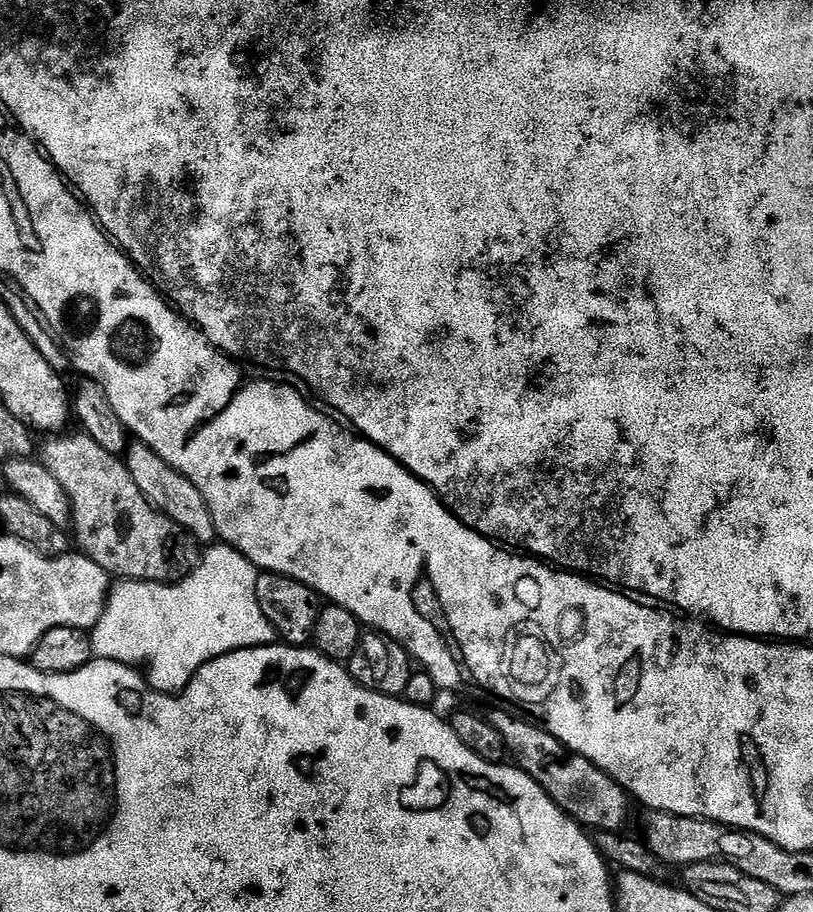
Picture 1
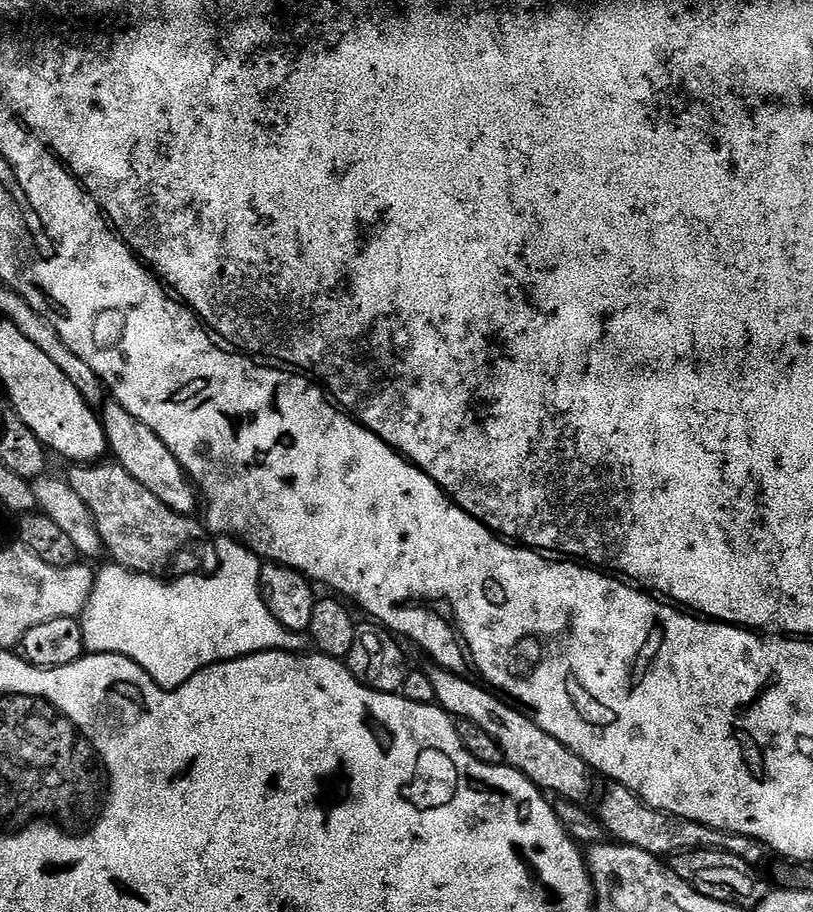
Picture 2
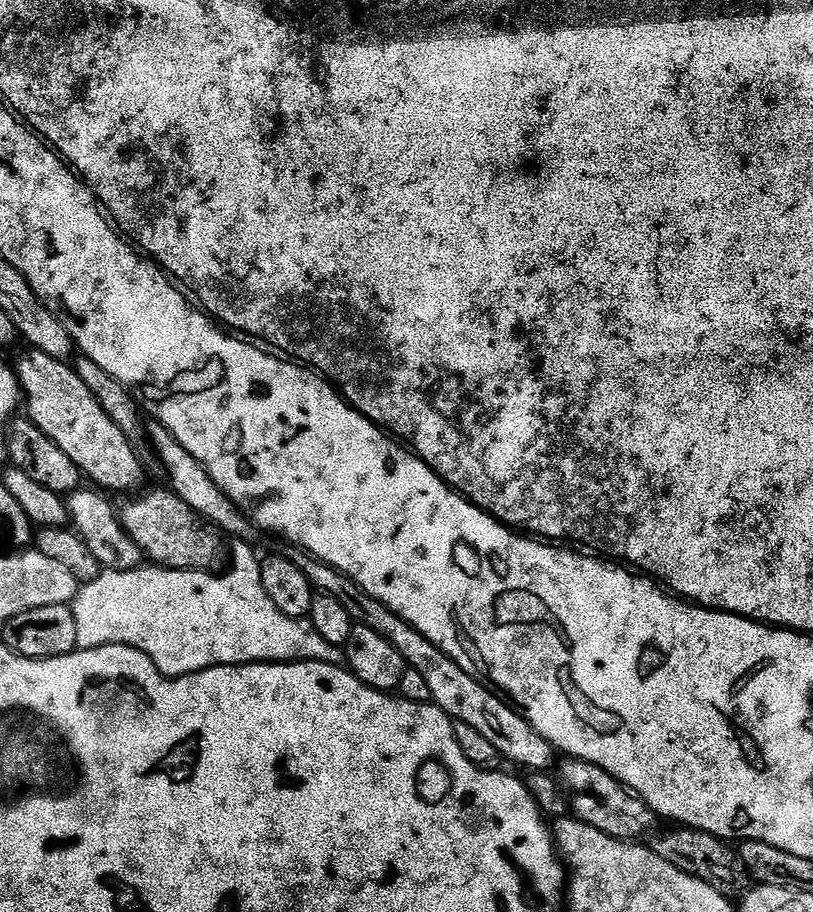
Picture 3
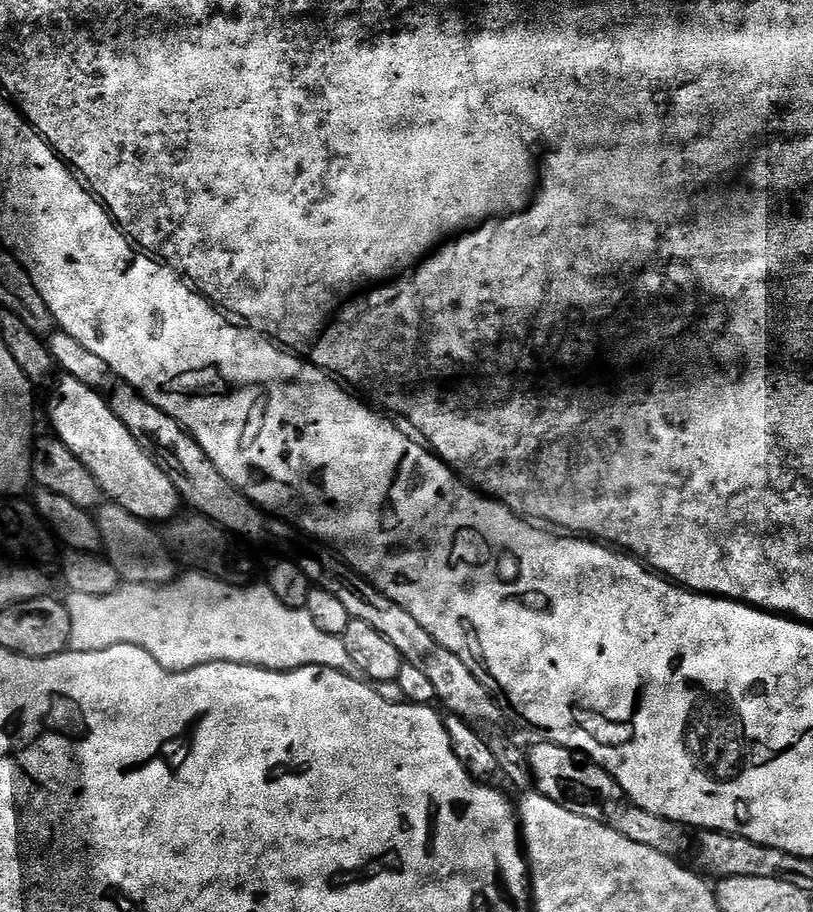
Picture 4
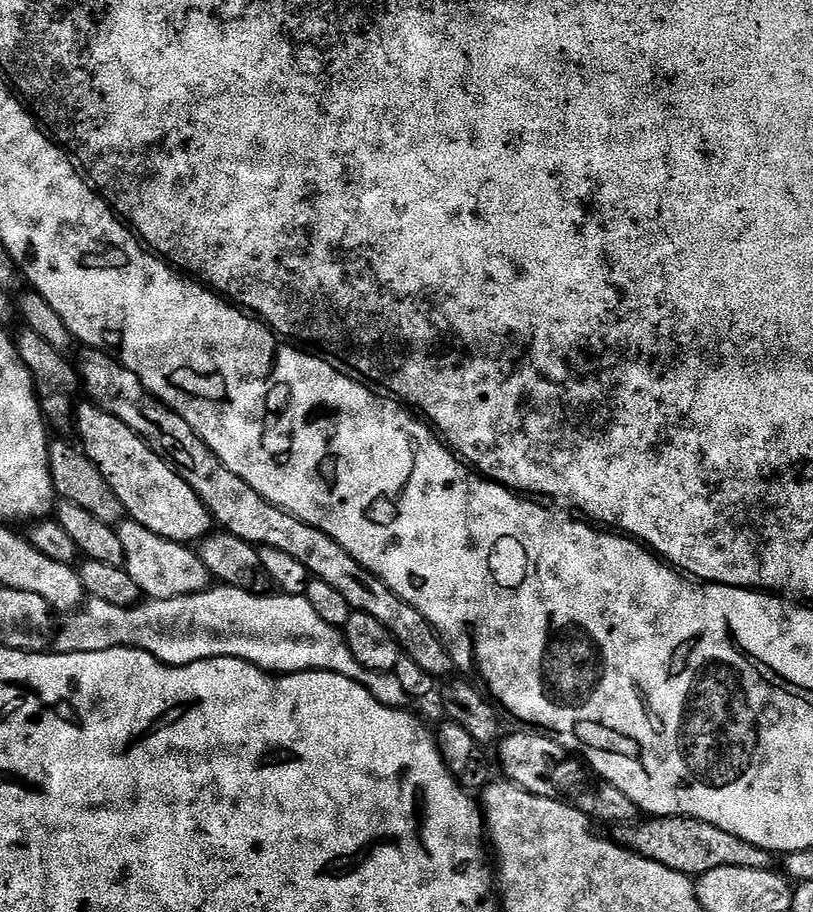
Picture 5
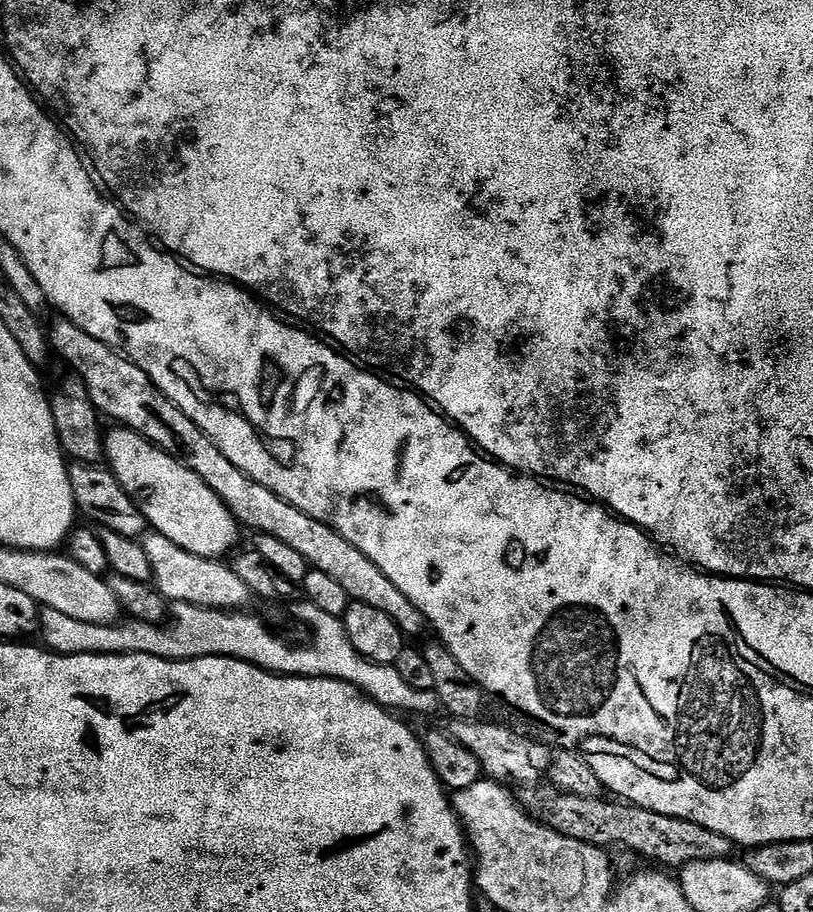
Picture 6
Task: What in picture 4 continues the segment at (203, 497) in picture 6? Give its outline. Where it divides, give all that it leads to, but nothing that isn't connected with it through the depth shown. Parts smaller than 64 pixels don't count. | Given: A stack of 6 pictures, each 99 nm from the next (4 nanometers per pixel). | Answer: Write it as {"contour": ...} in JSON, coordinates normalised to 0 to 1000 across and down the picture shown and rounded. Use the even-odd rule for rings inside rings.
{"contour":[[[75,411],[60,441],[63,473],[116,520],[121,533],[137,552],[150,555],[178,572],[207,572],[223,560],[224,549],[214,529],[198,515],[192,503],[150,467],[137,442],[119,427],[96,419],[96,414]]]}

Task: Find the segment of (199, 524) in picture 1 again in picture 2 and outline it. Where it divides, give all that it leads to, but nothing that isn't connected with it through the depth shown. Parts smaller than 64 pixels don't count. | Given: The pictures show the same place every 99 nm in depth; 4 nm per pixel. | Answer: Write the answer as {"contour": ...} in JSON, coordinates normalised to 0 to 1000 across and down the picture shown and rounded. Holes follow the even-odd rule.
{"contour":[[[129,438],[123,457],[133,481],[133,496],[137,503],[148,509],[150,515],[155,515],[160,524],[165,524],[165,529],[180,533],[180,537],[185,537],[189,546],[204,550],[209,559],[225,566],[236,566],[240,563],[241,548],[244,553],[242,536],[231,525],[231,519],[226,516],[219,502],[209,498],[204,485],[199,485],[199,480],[194,480],[194,476],[189,476],[189,471],[185,471],[180,463],[170,463],[170,458],[165,458],[165,454],[155,450],[155,445],[150,445],[140,438]]]}

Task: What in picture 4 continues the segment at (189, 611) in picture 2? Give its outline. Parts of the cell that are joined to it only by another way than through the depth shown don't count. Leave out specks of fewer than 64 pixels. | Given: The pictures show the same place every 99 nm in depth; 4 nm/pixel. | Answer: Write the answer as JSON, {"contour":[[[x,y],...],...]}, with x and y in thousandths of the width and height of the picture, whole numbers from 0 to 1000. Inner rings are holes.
{"contour":[[[231,629],[236,632],[223,630],[209,640],[160,640],[154,639],[135,651],[125,651],[117,654],[116,651],[96,651],[87,650],[82,655],[81,661],[84,672],[86,673],[86,704],[84,711],[91,715],[114,715],[116,713],[130,713],[135,708],[150,708],[159,706],[160,708],[170,708],[175,713],[180,713],[180,717],[185,717],[185,721],[189,721],[189,726],[194,726],[204,735],[210,737],[223,737],[224,735],[234,735],[239,730],[248,730],[258,726],[288,726],[289,728],[306,728],[314,732],[326,732],[333,737],[355,737],[363,732],[375,732],[376,730],[396,730],[397,732],[410,732],[417,737],[432,738],[434,736],[433,723],[431,717],[426,717],[426,708],[419,698],[411,695],[401,695],[401,691],[391,691],[391,685],[386,683],[386,678],[381,678],[381,673],[375,667],[358,667],[352,664],[352,660],[342,660],[342,656],[337,656],[337,651],[323,639],[315,640],[311,645],[294,645],[296,641],[290,638],[277,638],[274,636],[264,636],[261,632],[250,629]]]}

